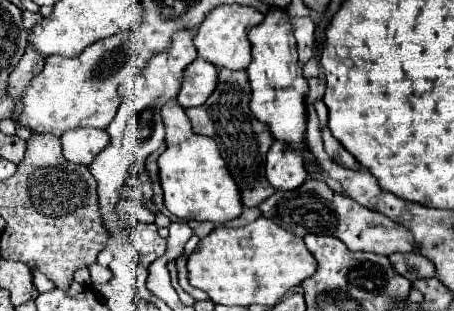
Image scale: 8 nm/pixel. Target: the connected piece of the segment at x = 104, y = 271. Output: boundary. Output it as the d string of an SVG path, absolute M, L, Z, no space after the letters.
M97 263L89 267L89 273L91 273L91 283L105 283L111 279L111 271L107 267L97 265Z

